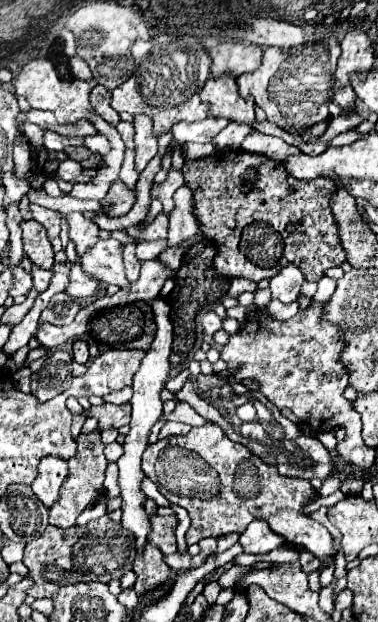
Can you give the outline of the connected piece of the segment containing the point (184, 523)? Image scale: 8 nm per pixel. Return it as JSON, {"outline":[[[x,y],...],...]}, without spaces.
{"outline":[[[170,504],[170,507],[173,509],[174,513],[178,517],[178,525],[176,526],[176,539],[177,539],[177,546],[178,546],[178,551],[180,553],[186,553],[186,543],[184,543],[185,539],[185,534],[190,527],[190,518],[188,515],[188,512],[180,507],[179,505],[176,504]]]}

